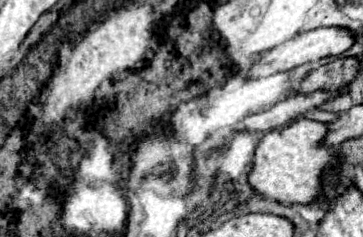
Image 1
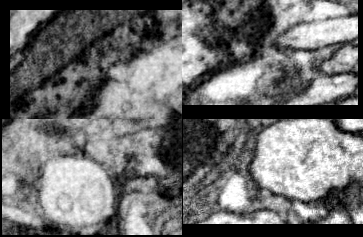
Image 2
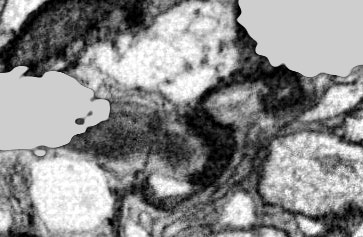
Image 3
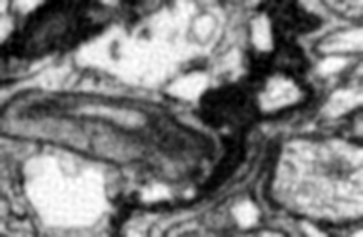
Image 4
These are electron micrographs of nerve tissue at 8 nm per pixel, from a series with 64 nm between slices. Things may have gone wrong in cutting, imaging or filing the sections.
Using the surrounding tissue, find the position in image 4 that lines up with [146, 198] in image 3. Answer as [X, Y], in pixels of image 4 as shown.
[144, 197]

